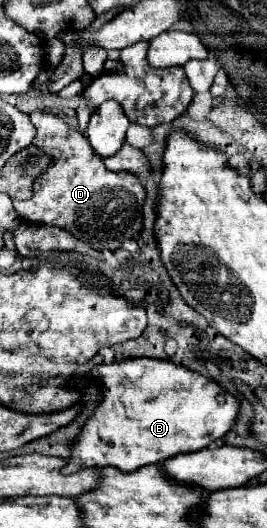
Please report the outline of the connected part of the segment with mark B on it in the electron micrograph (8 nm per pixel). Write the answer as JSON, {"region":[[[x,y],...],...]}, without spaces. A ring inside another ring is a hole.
{"region":[[[129,357],[125,361],[113,361],[93,367],[89,373],[103,387],[105,399],[93,411],[91,419],[79,433],[77,445],[73,447],[71,463],[77,467],[117,467],[121,471],[135,471],[145,465],[153,465],[175,457],[179,453],[197,451],[209,447],[213,441],[223,439],[239,417],[241,403],[219,383],[191,371],[185,365],[177,365],[169,359],[151,357]]]}

